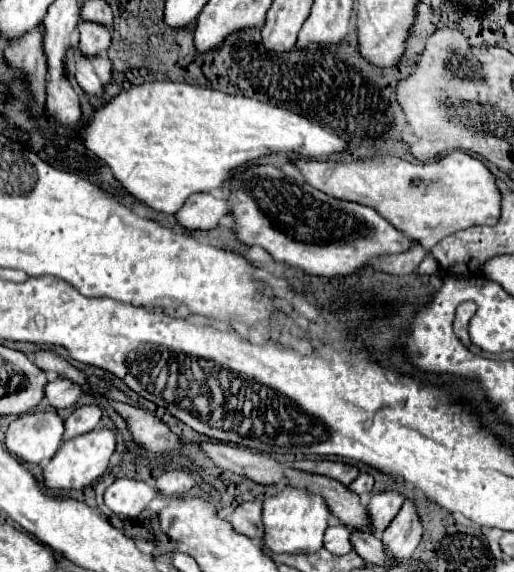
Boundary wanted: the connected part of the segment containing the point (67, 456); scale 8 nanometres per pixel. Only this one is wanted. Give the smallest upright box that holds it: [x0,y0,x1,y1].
[43,429,115,495]

